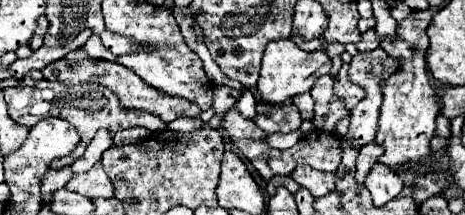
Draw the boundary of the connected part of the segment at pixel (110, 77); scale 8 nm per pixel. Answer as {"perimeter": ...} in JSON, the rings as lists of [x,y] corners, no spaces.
{"perimeter":[[[82,47],[76,51],[70,51],[66,57],[46,65],[42,69],[44,77],[48,81],[54,83],[64,83],[64,85],[78,85],[78,83],[100,83],[106,85],[108,89],[112,89],[112,93],[116,93],[116,97],[122,101],[122,105],[126,105],[128,109],[142,109],[142,111],[152,111],[154,115],[158,115],[164,123],[170,123],[178,117],[198,117],[200,109],[198,105],[180,99],[180,97],[166,97],[164,93],[158,93],[156,89],[150,89],[144,81],[140,81],[138,75],[134,75],[130,69],[126,69],[124,65],[112,63],[112,61],[102,61],[102,59],[92,59]]]}

